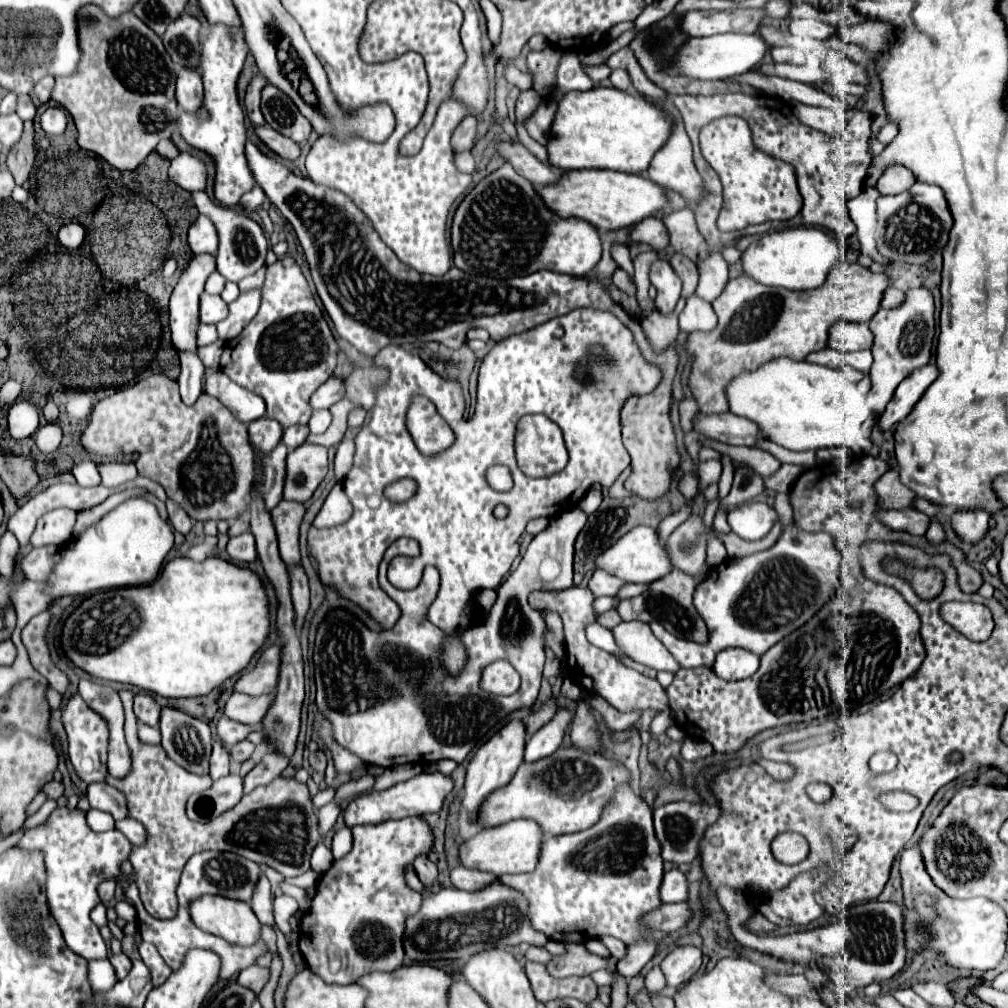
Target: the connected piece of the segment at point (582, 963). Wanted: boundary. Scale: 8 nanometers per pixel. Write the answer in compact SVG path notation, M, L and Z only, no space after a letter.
M564 944L566 952L560 956L552 956L552 960L546 964L546 970L554 978L568 978L568 976L588 976L594 970L604 968L606 960L590 954L584 946L580 944Z

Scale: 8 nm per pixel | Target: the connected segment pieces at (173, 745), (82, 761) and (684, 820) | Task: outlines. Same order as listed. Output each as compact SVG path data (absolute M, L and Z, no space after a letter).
M162 708L160 716L162 748L166 754L194 774L208 774L208 760L212 752L210 726L182 710Z
M78 694L72 696L64 710L62 710L62 716L64 716L64 726L66 726L66 734L68 734L68 754L70 754L70 762L72 766L76 768L78 776L84 780L84 782L100 782L100 780L106 780L108 776L108 768L106 768L106 758L108 758L108 722L98 714L94 712Z
M672 802L654 810L654 830L656 838L662 846L662 858L672 864L686 864L698 858L698 844L708 828L708 824L716 822L720 816L720 808L716 804L692 804L692 802Z

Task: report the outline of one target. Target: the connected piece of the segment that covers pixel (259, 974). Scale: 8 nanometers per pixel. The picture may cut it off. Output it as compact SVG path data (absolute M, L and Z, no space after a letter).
M252 964L248 968L244 968L240 974L238 974L238 984L244 986L244 988L250 988L254 994L260 994L260 990L264 988L264 984L268 982L270 978L270 968L264 968L264 966L258 966L258 964Z

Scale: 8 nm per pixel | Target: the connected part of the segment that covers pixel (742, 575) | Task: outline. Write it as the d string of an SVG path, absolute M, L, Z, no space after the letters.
M792 524L784 528L772 548L726 560L714 570L710 568L706 580L696 586L692 604L708 626L708 642L698 644L676 638L658 622L650 622L650 628L680 668L712 666L716 654L732 646L746 648L760 656L772 644L788 636L788 632L794 632L808 622L816 610L832 598L832 592L836 592L838 586L842 586L840 552L834 540L824 532L800 532L800 528Z

